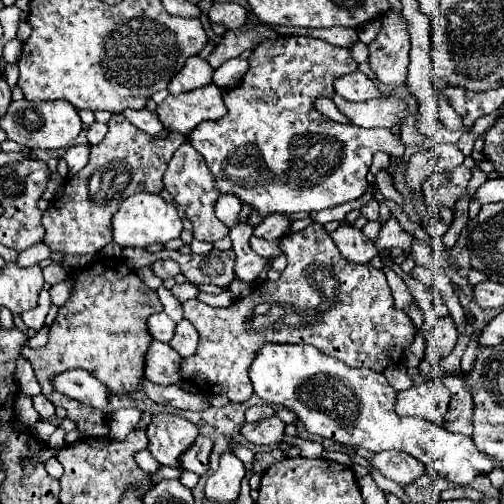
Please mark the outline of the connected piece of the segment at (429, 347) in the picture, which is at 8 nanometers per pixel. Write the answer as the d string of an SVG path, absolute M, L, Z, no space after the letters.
M450 315L438 319L436 327L426 335L426 353L424 361L430 365L438 365L448 353L452 353L458 339L458 331L454 327L454 321Z

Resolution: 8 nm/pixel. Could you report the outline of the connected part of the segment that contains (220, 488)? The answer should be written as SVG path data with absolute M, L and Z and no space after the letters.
M222 453L218 471L206 479L206 497L212 497L218 503L234 503L244 475L244 463L234 453Z

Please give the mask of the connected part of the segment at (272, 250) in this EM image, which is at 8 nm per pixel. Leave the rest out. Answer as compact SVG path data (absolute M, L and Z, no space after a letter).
M250 237L248 241L250 249L262 257L268 257L272 259L274 255L280 255L280 249L278 249L278 241L266 241L266 239L258 239L258 237Z

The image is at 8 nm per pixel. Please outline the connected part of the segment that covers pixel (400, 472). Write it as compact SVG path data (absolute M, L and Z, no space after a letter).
M380 451L372 455L370 465L376 467L386 479L392 479L400 485L408 485L424 475L424 465L400 451Z

